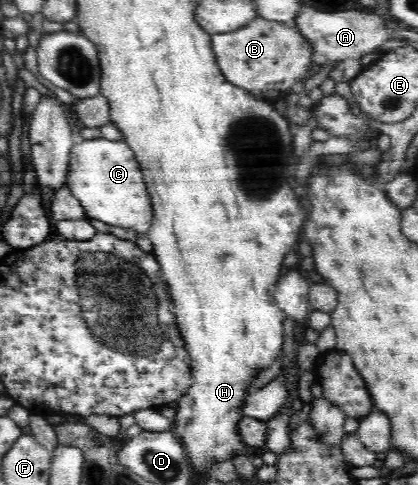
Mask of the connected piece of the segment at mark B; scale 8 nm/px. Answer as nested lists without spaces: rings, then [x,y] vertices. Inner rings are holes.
[[[258,16],[241,28],[212,34],[211,44],[219,68],[226,79],[250,90],[258,99],[274,104],[290,87],[309,77],[314,63],[314,44],[308,41],[296,25]]]

